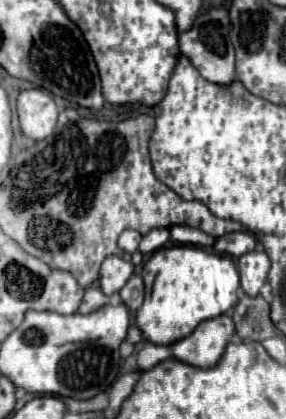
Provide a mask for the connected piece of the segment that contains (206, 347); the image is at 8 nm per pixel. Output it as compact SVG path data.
M220 315L208 321L202 321L192 335L170 345L172 355L188 365L208 369L218 363L226 343L234 333L234 323L228 315Z

